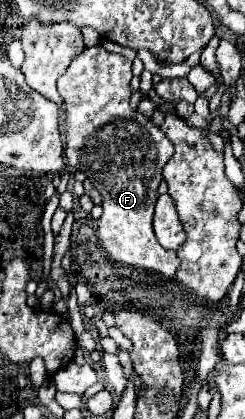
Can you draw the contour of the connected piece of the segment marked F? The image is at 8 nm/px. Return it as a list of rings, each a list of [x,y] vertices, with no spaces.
[[[102,44],[84,48],[84,52],[72,60],[58,80],[58,92],[64,100],[66,114],[64,154],[74,170],[86,170],[86,176],[104,198],[98,238],[110,257],[123,264],[132,264],[132,268],[148,268],[148,272],[160,272],[160,276],[174,276],[180,260],[176,252],[164,250],[154,240],[152,230],[162,168],[174,148],[154,122],[132,112],[130,80],[132,62],[122,54],[106,52]]]

